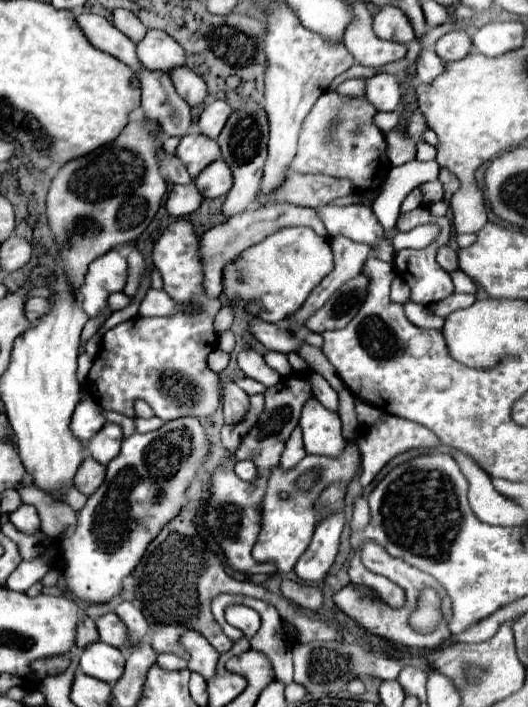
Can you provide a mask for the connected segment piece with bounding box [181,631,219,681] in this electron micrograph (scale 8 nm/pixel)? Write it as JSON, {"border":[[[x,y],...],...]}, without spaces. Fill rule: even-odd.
{"border":[[[185,633],[181,643],[189,649],[191,659],[189,659],[189,671],[197,671],[199,675],[203,675],[207,681],[209,677],[213,677],[213,673],[217,671],[217,661],[219,661],[219,653],[205,641],[205,637],[201,633]]]}

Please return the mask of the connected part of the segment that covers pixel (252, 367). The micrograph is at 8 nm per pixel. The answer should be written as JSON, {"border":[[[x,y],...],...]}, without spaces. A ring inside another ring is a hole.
{"border":[[[243,349],[237,355],[237,363],[239,363],[239,369],[245,373],[245,377],[251,377],[251,379],[263,383],[265,387],[273,387],[281,381],[281,375],[263,361],[261,353],[257,353],[253,349]]]}

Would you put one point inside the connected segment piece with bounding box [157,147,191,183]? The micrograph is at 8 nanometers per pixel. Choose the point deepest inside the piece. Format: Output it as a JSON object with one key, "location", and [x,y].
{"location":[172,165]}

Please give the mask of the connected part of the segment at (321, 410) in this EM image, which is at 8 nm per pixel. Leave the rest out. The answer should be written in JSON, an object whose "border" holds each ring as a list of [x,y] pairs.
{"border":[[[317,399],[305,403],[299,427],[303,431],[307,455],[339,457],[339,453],[345,449],[347,441],[341,433],[339,415],[325,409]]]}

